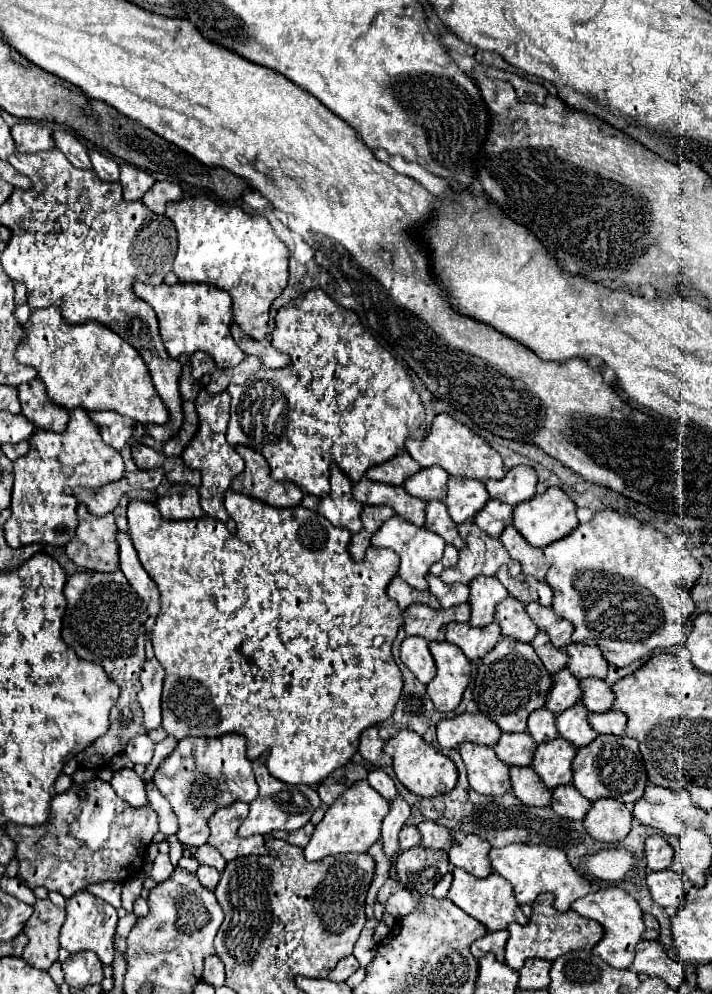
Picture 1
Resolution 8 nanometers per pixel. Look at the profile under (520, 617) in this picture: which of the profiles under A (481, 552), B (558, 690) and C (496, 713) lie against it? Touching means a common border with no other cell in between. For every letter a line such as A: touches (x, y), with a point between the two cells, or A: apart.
A: apart
B: apart
C: touches (516, 639)

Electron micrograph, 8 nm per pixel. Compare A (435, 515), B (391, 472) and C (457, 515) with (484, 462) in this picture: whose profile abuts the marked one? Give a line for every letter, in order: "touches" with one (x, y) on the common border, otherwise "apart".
A: apart
B: touches (413, 458)
C: touches (467, 477)

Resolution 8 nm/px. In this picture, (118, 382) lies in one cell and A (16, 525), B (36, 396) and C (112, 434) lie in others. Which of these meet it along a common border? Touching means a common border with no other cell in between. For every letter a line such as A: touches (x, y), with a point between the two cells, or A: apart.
A: touches (80, 407)
B: touches (51, 398)
C: touches (119, 414)

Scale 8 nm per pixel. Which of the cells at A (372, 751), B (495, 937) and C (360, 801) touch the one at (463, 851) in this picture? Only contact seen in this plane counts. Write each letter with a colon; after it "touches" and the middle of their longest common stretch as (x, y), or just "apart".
A: apart
B: apart
C: apart

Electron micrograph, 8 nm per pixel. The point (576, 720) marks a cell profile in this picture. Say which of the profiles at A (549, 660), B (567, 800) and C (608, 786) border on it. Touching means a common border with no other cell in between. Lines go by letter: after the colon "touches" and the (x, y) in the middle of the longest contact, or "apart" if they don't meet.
A: apart
B: apart
C: touches (587, 744)

